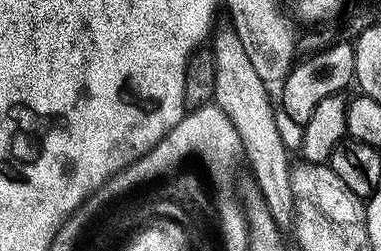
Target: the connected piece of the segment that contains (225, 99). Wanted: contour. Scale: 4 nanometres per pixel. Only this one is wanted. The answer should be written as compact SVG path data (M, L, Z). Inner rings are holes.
M230 24L220 25L214 31L209 42L209 53L215 62L215 97L214 105L220 106L229 116L235 131L239 133L239 142L244 146L244 161L249 164L255 182L259 188L258 195L269 208L282 230L290 229L295 221L294 196L292 192L292 163L287 154L288 147L283 143L279 131L277 110L271 107L271 98L267 95L268 83L257 76L249 52L241 44L237 32ZM211 46L211 47L210 47Z

